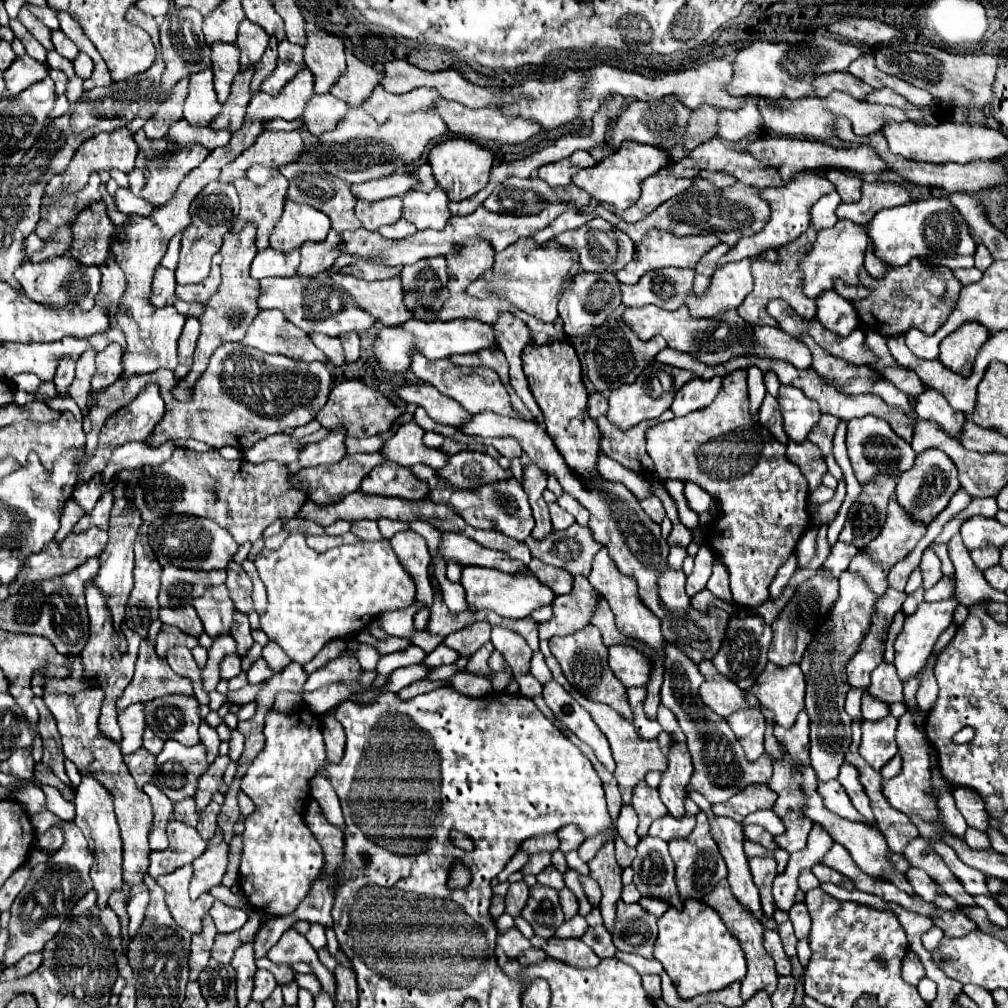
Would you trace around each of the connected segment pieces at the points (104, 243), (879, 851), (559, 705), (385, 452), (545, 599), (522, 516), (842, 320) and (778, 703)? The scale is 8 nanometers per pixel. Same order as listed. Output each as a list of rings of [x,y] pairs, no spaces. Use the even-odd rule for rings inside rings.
[[[94,202],[82,210],[70,230],[74,236],[74,246],[68,250],[70,256],[84,266],[102,266],[110,254],[112,236],[118,230],[108,220],[104,202]]]
[[[806,766],[806,768],[800,770],[800,774],[802,774],[800,788],[802,788],[802,792],[806,794],[806,808],[804,808],[804,814],[806,814],[808,818],[812,818],[814,822],[822,824],[822,826],[828,830],[828,834],[834,838],[834,842],[838,842],[838,844],[842,844],[844,848],[848,848],[848,852],[852,854],[852,858],[854,858],[854,862],[858,864],[858,868],[862,868],[866,874],[870,874],[870,876],[874,876],[874,878],[880,878],[882,872],[894,870],[894,866],[886,860],[888,844],[886,844],[882,832],[878,832],[878,828],[872,828],[872,826],[868,826],[868,824],[852,822],[852,820],[842,820],[842,816],[834,816],[834,812],[830,812],[830,810],[824,808],[822,796],[820,796],[818,790],[816,790],[816,788],[818,788],[816,772],[814,772],[810,766]]]
[[[556,680],[542,684],[542,698],[546,700],[546,704],[554,712],[554,716],[560,722],[564,722],[582,742],[586,742],[596,752],[596,758],[612,772],[614,758],[610,752],[610,744],[608,744],[604,732],[598,730],[598,726],[594,724],[590,714]]]
[[[414,422],[402,424],[398,428],[398,432],[386,442],[386,446],[380,452],[388,460],[402,464],[402,466],[426,464],[432,470],[444,468],[448,464],[450,456],[444,454],[442,450],[426,448],[422,442],[422,436],[424,436],[424,430],[418,424],[414,424]]]
[[[466,566],[462,570],[462,580],[460,584],[466,590],[466,602],[470,606],[476,606],[476,610],[490,608],[500,616],[506,618],[526,618],[534,610],[542,606],[550,606],[554,600],[554,592],[540,582],[534,574],[504,574],[504,572],[494,572],[492,568],[478,568],[478,566]]]
[[[514,478],[506,480],[506,482],[498,482],[496,486],[492,486],[492,484],[482,486],[482,508],[460,510],[460,516],[474,528],[496,530],[496,532],[502,532],[510,538],[516,538],[518,542],[524,542],[534,528],[534,516],[530,512],[526,492],[522,490],[522,486]]]
[[[834,290],[822,292],[822,296],[816,298],[816,318],[838,336],[848,336],[860,326],[854,306]]]
[[[768,662],[762,676],[750,688],[750,692],[760,700],[760,704],[774,712],[776,724],[790,728],[804,708],[806,682],[798,664],[778,668]]]

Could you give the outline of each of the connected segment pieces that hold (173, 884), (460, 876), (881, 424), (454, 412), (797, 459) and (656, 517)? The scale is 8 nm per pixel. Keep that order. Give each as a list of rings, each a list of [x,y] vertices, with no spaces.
[[[186,864],[182,868],[174,870],[172,874],[158,876],[156,882],[166,892],[166,906],[170,910],[172,918],[176,920],[176,924],[180,924],[180,928],[196,934],[202,930],[202,918],[212,908],[214,898],[210,894],[202,894],[198,900],[192,902],[188,896],[190,878],[192,878],[192,866]]]
[[[455,862],[452,868],[452,876],[450,876],[450,886],[454,888],[462,888],[470,883],[470,871],[462,863]]]
[[[864,416],[864,418],[854,418],[848,422],[848,436],[846,436],[846,446],[848,446],[848,458],[852,462],[852,468],[856,472],[856,478],[860,484],[866,484],[872,480],[880,470],[898,476],[904,468],[912,468],[914,464],[914,450],[906,440],[902,440],[886,420],[876,418],[876,416]]]
[[[412,384],[412,386],[402,386],[396,390],[400,398],[408,404],[418,404],[426,408],[430,418],[434,418],[440,424],[466,424],[470,420],[470,412],[466,412],[456,400],[450,400],[448,396],[442,396],[432,384]]]
[[[790,440],[788,458],[800,466],[800,470],[804,472],[804,476],[810,484],[810,490],[814,490],[822,484],[822,476],[828,472],[828,466],[824,462],[822,452],[818,452],[818,448],[814,448],[814,444],[810,444],[810,440],[804,440],[800,444]]]
[[[648,496],[648,498],[644,498],[640,504],[642,504],[642,508],[646,510],[646,514],[648,514],[654,522],[660,524],[660,522],[666,518],[664,506],[662,506],[662,502],[660,502],[656,496]]]

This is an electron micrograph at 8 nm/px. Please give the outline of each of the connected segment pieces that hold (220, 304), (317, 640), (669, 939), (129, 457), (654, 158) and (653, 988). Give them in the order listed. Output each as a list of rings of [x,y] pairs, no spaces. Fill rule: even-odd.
[[[246,224],[240,232],[226,232],[224,236],[224,244],[222,244],[222,284],[218,288],[218,292],[214,292],[214,298],[210,298],[210,302],[204,304],[204,312],[202,316],[198,316],[200,324],[202,324],[202,332],[198,338],[198,346],[194,352],[194,366],[190,370],[190,374],[180,380],[180,384],[174,388],[174,396],[178,400],[186,400],[190,398],[190,390],[194,386],[194,382],[198,380],[200,372],[206,370],[208,360],[212,356],[212,352],[224,344],[224,342],[240,342],[248,330],[248,326],[252,324],[254,316],[258,314],[258,280],[254,280],[250,276],[250,264],[256,256],[256,244],[254,244],[254,224]]]
[[[292,532],[278,550],[264,548],[254,558],[254,564],[268,592],[268,606],[266,612],[260,616],[260,628],[266,632],[266,636],[272,642],[276,642],[290,656],[292,662],[298,664],[310,662],[326,642],[338,638],[347,639],[352,634],[360,632],[362,628],[366,628],[370,618],[380,616],[384,612],[408,608],[416,602],[416,584],[408,574],[408,570],[400,564],[388,540],[356,542],[318,554],[306,546],[304,534]]]
[[[684,900],[684,908],[668,908],[658,918],[658,938],[654,946],[654,958],[664,966],[672,978],[680,998],[694,998],[726,988],[728,984],[746,976],[746,960],[738,940],[722,924],[722,918],[714,908],[702,900]]]
[[[168,440],[158,448],[146,446],[146,442],[130,442],[126,446],[120,446],[114,450],[108,466],[102,472],[104,482],[110,482],[116,472],[122,470],[138,470],[142,466],[160,466],[162,460],[168,460],[170,454],[174,452],[174,442]]]
[[[628,140],[628,142],[622,142],[622,146],[610,158],[600,160],[592,168],[584,168],[572,180],[578,188],[584,188],[586,192],[590,192],[596,202],[612,204],[618,210],[624,210],[624,208],[630,208],[638,200],[640,184],[648,176],[652,176],[658,170],[666,168],[668,164],[670,164],[670,156],[664,150],[648,146],[648,144],[640,144],[640,142],[634,142],[634,140]]]
[[[654,974],[642,976],[642,986],[644,986],[644,990],[648,992],[650,998],[656,1000],[660,996],[660,976],[654,976]]]

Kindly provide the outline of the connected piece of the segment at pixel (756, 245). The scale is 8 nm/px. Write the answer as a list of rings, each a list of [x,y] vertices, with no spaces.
[[[800,172],[798,176],[794,176],[794,180],[788,182],[788,186],[778,186],[778,188],[764,188],[760,194],[764,196],[764,200],[770,204],[770,220],[764,226],[762,232],[758,232],[750,237],[742,238],[734,247],[730,248],[730,252],[726,252],[726,256],[722,256],[722,260],[718,260],[718,266],[724,266],[728,262],[738,262],[744,258],[752,258],[752,256],[762,256],[768,248],[776,248],[776,246],[784,246],[792,240],[796,240],[802,232],[806,232],[808,224],[810,224],[810,208],[812,204],[834,190],[834,184],[822,176],[810,174],[810,172]]]

